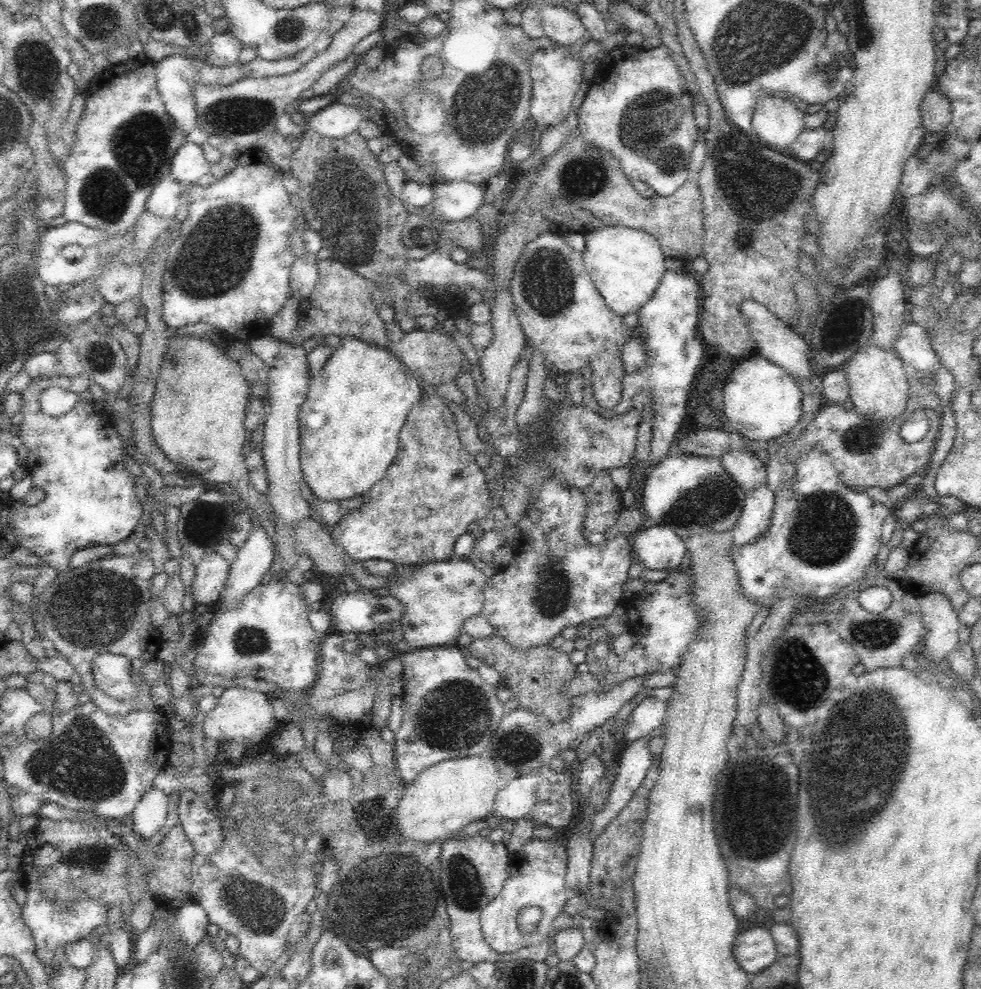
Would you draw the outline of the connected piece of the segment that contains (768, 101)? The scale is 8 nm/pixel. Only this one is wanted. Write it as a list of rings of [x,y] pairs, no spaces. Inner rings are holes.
[[[775,94],[760,97],[752,112],[751,134],[764,140],[766,146],[772,150],[784,150],[796,140],[796,136],[804,130],[805,112],[799,110],[785,95],[776,96]]]

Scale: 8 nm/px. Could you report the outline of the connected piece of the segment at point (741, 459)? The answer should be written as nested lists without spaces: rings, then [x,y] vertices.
[[[728,452],[721,464],[745,494],[750,494],[753,488],[767,484],[766,466],[755,454]]]

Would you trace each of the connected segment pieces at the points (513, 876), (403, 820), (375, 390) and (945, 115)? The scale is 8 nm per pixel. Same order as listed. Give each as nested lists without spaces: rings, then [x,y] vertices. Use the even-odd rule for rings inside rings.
[[[534,838],[532,842],[528,842],[524,848],[520,848],[518,852],[511,853],[511,866],[509,867],[509,877],[506,879],[506,882],[504,883],[504,886],[502,890],[500,891],[500,894],[496,896],[496,898],[493,898],[482,910],[480,921],[481,921],[481,932],[483,933],[483,938],[486,940],[486,943],[491,947],[491,950],[494,950],[498,955],[506,954],[506,953],[514,953],[518,950],[526,950],[530,948],[530,946],[534,945],[535,943],[541,942],[547,935],[548,932],[552,929],[554,920],[556,919],[556,916],[559,916],[565,907],[566,904],[566,894],[564,893],[567,889],[567,884],[565,883],[565,876],[567,873],[567,850],[566,846],[558,846],[557,843],[552,842],[552,839],[549,840],[542,840],[538,838]],[[532,906],[535,906],[535,908],[540,908],[542,912],[541,922],[539,923],[539,926],[534,930],[532,933],[524,934],[522,931],[520,931],[520,923],[518,923],[518,914],[524,910],[524,908],[532,908]]]
[[[467,756],[443,760],[425,768],[411,782],[405,785],[405,791],[396,806],[396,822],[402,828],[400,834],[418,840],[418,842],[436,842],[436,840],[446,840],[452,834],[462,832],[470,822],[486,818],[495,806],[495,798],[502,788],[503,778],[492,758],[482,758],[482,756]]]
[[[341,337],[341,343],[333,348],[333,353],[326,361],[324,368],[311,378],[310,388],[305,403],[299,412],[300,426],[300,463],[303,475],[303,483],[307,484],[314,493],[315,500],[320,502],[336,502],[336,500],[346,500],[350,497],[361,496],[366,494],[374,484],[377,484],[384,478],[388,468],[394,462],[399,450],[399,434],[406,420],[407,414],[411,411],[413,404],[416,404],[423,396],[427,389],[420,387],[420,382],[408,370],[408,367],[400,362],[392,351],[388,351],[382,347],[374,346],[368,342],[361,341],[354,337]]]
[[[932,88],[921,103],[922,123],[928,132],[943,133],[951,120],[948,98],[938,88]]]

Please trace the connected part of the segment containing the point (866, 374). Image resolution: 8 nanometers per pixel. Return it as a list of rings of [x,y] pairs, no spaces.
[[[868,343],[860,348],[842,369],[848,377],[849,397],[853,402],[853,410],[858,411],[860,415],[868,415],[870,419],[887,423],[905,412],[912,396],[909,380],[906,377],[909,370],[894,351]]]

